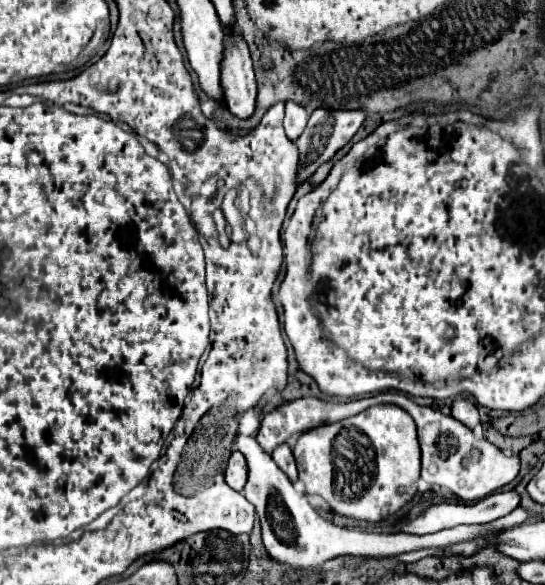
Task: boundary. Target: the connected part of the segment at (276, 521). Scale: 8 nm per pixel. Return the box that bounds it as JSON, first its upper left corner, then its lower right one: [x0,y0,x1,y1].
[234,435,528,569]

